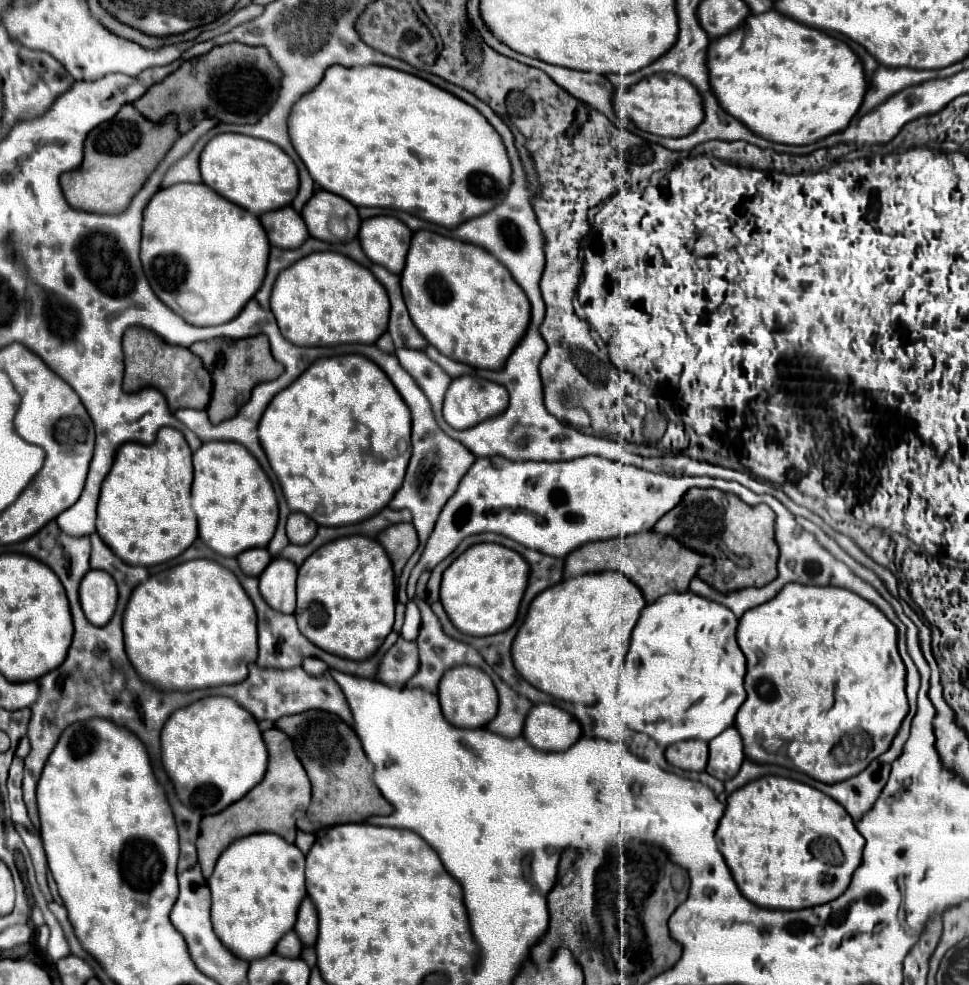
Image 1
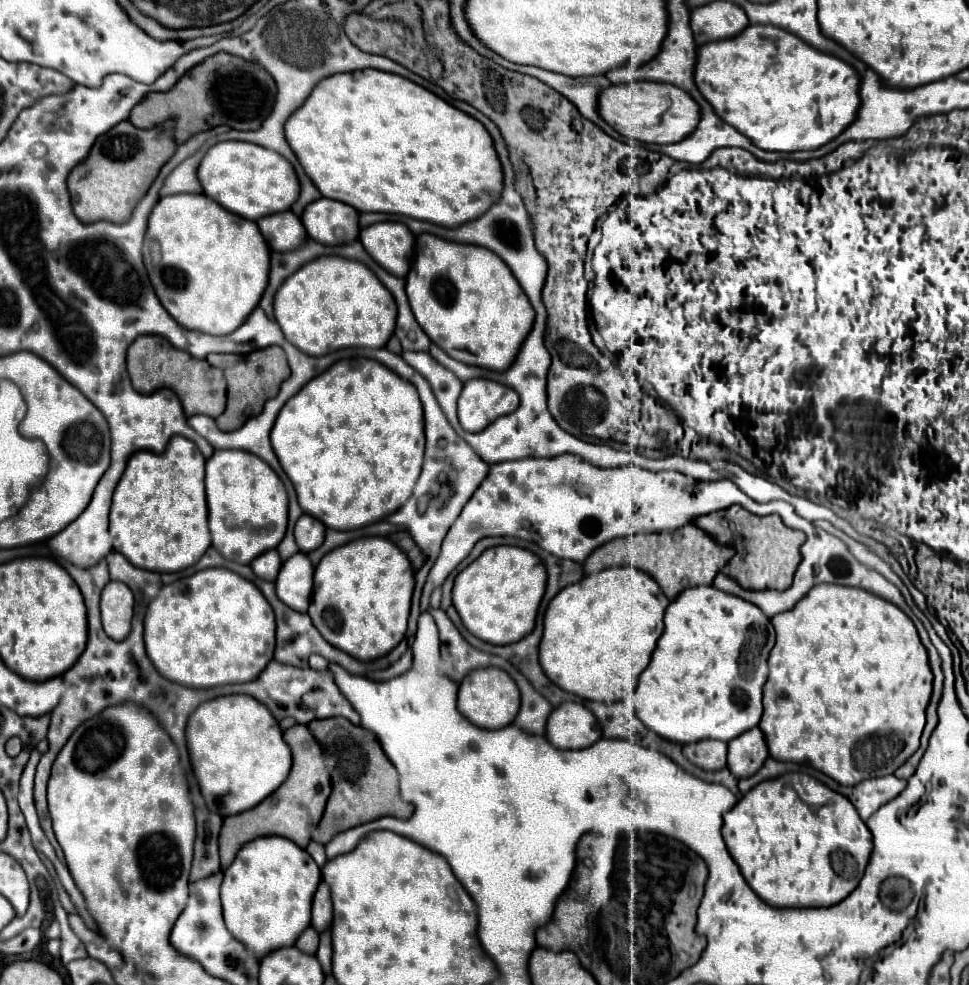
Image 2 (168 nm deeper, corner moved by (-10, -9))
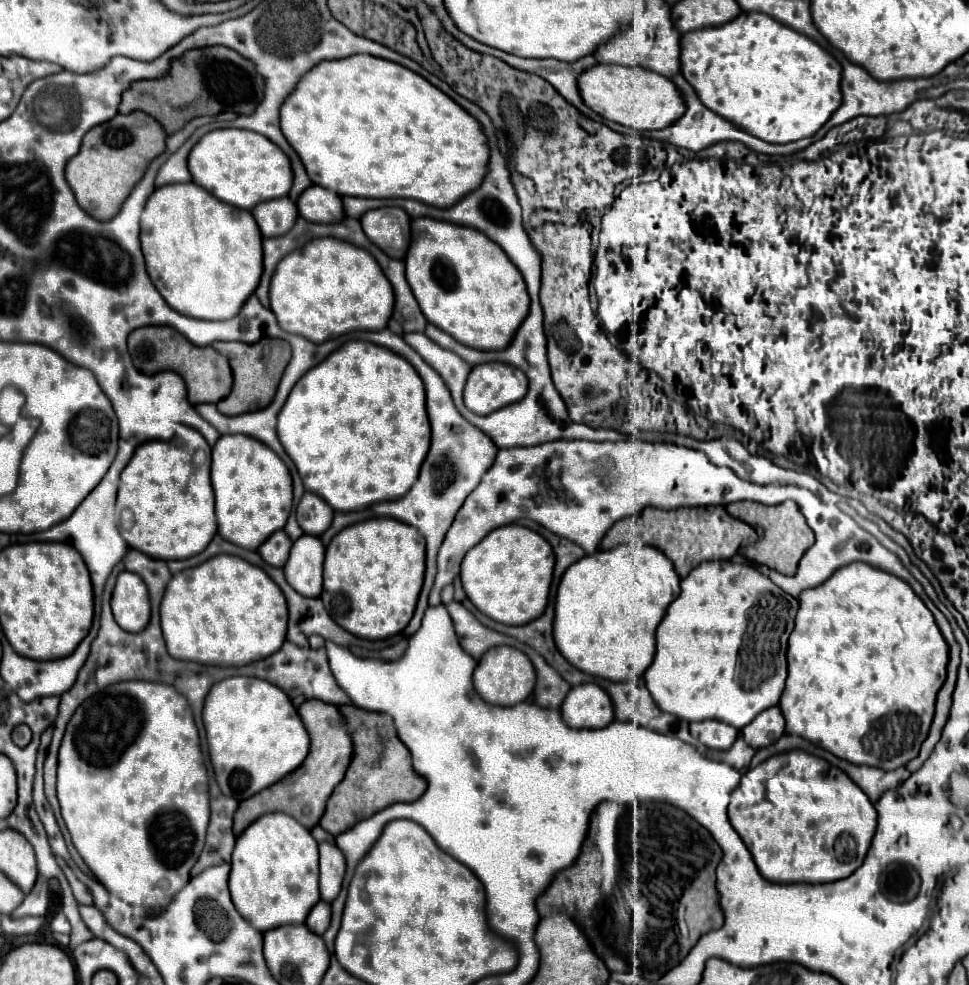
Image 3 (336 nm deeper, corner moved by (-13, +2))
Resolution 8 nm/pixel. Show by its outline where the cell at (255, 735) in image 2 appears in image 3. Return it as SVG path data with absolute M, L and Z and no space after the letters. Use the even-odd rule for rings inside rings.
M228 677L212 685L202 711L210 761L224 795L244 801L278 783L308 755L308 731L290 697L256 677Z

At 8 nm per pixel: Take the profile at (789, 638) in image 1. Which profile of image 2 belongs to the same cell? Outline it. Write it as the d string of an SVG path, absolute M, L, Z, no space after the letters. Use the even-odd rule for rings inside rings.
M821 584L821 586L813 586L791 610L773 616L771 624L775 630L775 646L773 646L773 652L769 652L769 660L767 660L769 676L767 676L767 682L763 688L765 712L763 712L763 718L759 724L761 732L765 732L765 742L769 744L769 756L779 762L811 764L815 770L833 778L841 786L853 786L853 784L859 784L869 778L893 774L919 748L919 738L921 738L921 732L925 726L925 708L931 698L931 682L933 682L925 646L921 644L911 618L905 616L895 604L891 604L875 594L869 594L861 588Z

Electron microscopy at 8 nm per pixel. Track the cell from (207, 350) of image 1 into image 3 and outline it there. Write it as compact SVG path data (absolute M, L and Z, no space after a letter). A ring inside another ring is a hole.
M262 337L260 341L256 341L252 345L218 341L218 343L212 343L212 347L216 351L220 351L224 357L228 357L228 361L230 361L230 365L234 369L234 375L238 377L234 381L232 393L216 405L218 411L224 413L224 415L240 415L240 413L260 411L260 409L268 407L270 401L274 399L274 393L278 389L280 377L282 377L282 373L284 373L284 369L288 365L288 341Z

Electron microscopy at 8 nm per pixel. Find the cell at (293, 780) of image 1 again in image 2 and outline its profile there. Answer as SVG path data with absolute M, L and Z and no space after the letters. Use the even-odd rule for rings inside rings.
M295 724L293 728L285 730L283 740L289 744L291 754L293 754L293 766L287 776L287 780L271 794L267 796L261 804L255 808L235 814L223 820L221 836L219 836L219 856L221 856L221 870L225 870L237 856L239 848L245 846L245 842L251 842L261 836L283 836L293 840L299 848L307 848L311 840L311 826L313 820L321 820L321 814L325 810L325 802L331 794L331 782L329 774L323 764L323 752L321 746L315 742L315 738L309 734L307 726ZM317 812L317 814L313 814ZM317 816L317 818L311 818Z

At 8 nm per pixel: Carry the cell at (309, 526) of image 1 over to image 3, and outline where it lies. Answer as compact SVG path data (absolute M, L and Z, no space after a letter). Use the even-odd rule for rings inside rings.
M304 493L302 501L298 503L296 517L298 517L298 523L304 529L304 533L318 537L330 527L334 509L326 501L322 501L322 497L318 497L314 493Z

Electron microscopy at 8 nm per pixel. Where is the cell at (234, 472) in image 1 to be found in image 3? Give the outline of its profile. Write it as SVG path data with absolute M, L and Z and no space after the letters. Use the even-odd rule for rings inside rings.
M222 435L212 447L212 487L216 493L218 533L244 549L258 549L274 531L284 529L292 511L292 477L286 463L254 437Z

